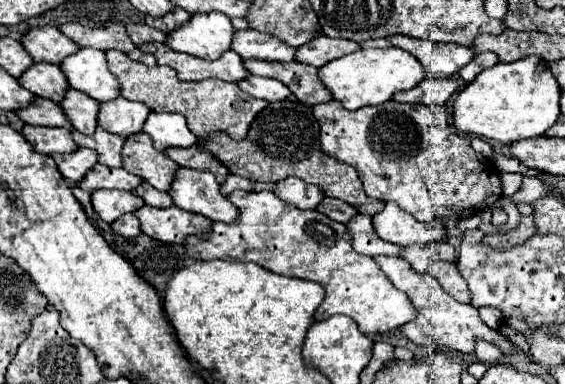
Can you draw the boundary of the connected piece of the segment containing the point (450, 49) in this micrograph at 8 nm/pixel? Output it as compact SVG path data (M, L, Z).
M394 37L392 43L412 53L424 65L428 77L436 77L436 79L456 75L464 65L468 65L476 57L472 47L464 47L456 43L434 43L434 41L408 39L408 37Z

